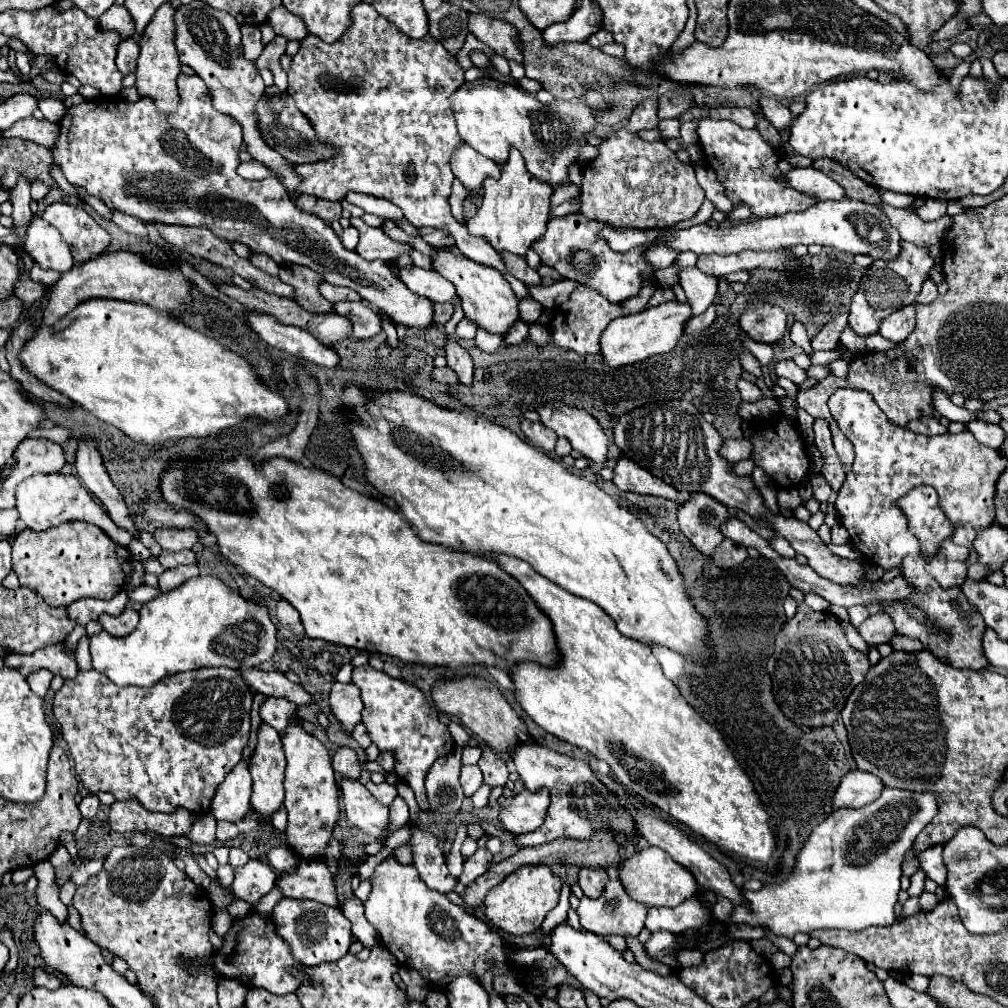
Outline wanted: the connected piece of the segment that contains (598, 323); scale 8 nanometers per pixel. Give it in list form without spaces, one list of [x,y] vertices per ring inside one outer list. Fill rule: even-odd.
[[[653,274],[643,276],[643,292],[639,292],[639,296],[633,296],[631,300],[623,300],[623,304],[611,304],[607,298],[599,296],[599,292],[595,292],[595,288],[583,288],[579,284],[571,292],[569,300],[553,310],[553,318],[551,318],[553,342],[559,348],[573,350],[583,356],[585,354],[599,354],[599,336],[603,334],[603,328],[607,328],[607,324],[617,316],[629,316],[629,314],[645,310],[645,306],[653,298],[655,290],[657,290],[657,280],[653,278]]]

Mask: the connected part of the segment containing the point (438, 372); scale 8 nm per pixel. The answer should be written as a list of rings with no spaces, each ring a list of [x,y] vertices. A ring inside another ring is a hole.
[[[435,368],[433,370],[433,378],[441,384],[457,384],[459,376],[455,376],[455,372],[451,372],[451,368]]]

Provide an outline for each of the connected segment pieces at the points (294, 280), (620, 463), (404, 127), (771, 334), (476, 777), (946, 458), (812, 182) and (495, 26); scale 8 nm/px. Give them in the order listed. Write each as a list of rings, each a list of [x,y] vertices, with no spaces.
[[[283,264],[279,272],[279,280],[295,288],[297,302],[305,310],[316,314],[334,312],[334,304],[325,300],[317,290],[317,286],[323,282],[321,274],[299,264]]]
[[[619,458],[615,466],[615,476],[613,482],[619,490],[623,492],[637,492],[637,494],[651,494],[651,496],[661,496],[669,500],[677,500],[677,490],[635,464],[629,458]]]
[[[365,2],[357,4],[351,10],[351,28],[347,28],[347,32],[333,44],[327,44],[317,36],[303,38],[299,52],[291,62],[287,92],[315,128],[317,140],[331,146],[337,154],[313,164],[293,166],[293,172],[301,180],[297,192],[327,200],[343,200],[347,192],[383,196],[397,204],[403,210],[405,218],[417,228],[431,226],[449,232],[455,238],[457,248],[467,258],[503,272],[517,298],[525,298],[529,296],[525,284],[503,268],[503,260],[495,248],[491,248],[487,240],[471,236],[467,232],[467,224],[455,220],[449,208],[451,182],[455,178],[449,166],[449,158],[453,148],[459,146],[461,138],[457,134],[457,124],[447,98],[465,82],[463,74],[465,70],[459,66],[457,58],[451,56],[435,38],[429,34],[419,40],[405,36],[395,24],[385,20],[375,8],[371,8],[371,4]]]
[[[749,302],[747,310],[739,318],[743,330],[755,342],[773,344],[783,338],[787,330],[787,314],[769,302]]]
[[[477,764],[475,766],[463,766],[459,780],[461,780],[465,796],[473,796],[481,788],[481,784],[483,784],[483,776],[481,776],[479,766]]]
[[[839,388],[829,398],[829,410],[841,432],[855,446],[853,470],[847,474],[835,502],[835,510],[841,516],[839,522],[849,532],[853,548],[861,552],[867,562],[883,570],[901,568],[907,554],[919,558],[919,540],[907,528],[907,516],[899,512],[895,500],[903,498],[915,486],[933,486],[939,494],[943,514],[953,524],[953,534],[941,542],[939,552],[927,562],[927,570],[941,588],[959,588],[967,578],[967,558],[977,532],[995,518],[995,484],[1007,460],[1003,460],[999,452],[973,442],[967,430],[961,434],[923,436],[891,424],[873,396],[863,390]]]
[[[809,166],[809,168],[795,168],[791,170],[789,174],[785,174],[787,178],[787,184],[797,188],[799,192],[805,192],[805,194],[811,194],[811,196],[817,196],[819,200],[845,200],[847,194],[841,190],[841,186],[831,180],[825,172]]]
[[[471,14],[471,32],[485,42],[495,54],[515,60],[517,64],[523,64],[523,56],[519,56],[519,32],[513,24],[507,24],[505,20],[495,20],[485,14]]]

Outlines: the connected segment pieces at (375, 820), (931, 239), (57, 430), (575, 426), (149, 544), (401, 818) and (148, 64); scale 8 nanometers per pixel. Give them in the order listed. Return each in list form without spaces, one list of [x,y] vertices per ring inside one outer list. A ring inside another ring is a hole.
[[[341,778],[339,786],[343,792],[347,820],[375,838],[387,838],[389,808],[381,806],[361,782]]]
[[[877,204],[879,210],[883,210],[889,216],[889,222],[897,232],[901,234],[903,240],[917,244],[917,246],[927,246],[927,244],[941,244],[947,228],[951,228],[951,216],[945,214],[935,222],[923,222],[911,208],[891,208],[887,204]]]
[[[55,426],[55,428],[51,428],[51,430],[41,428],[41,430],[37,430],[37,432],[31,432],[31,436],[45,436],[45,438],[49,438],[49,440],[55,440],[57,444],[65,444],[73,434],[71,434],[69,428]]]
[[[545,404],[537,408],[541,422],[555,430],[557,436],[565,436],[573,450],[581,452],[597,466],[607,462],[607,436],[597,420],[581,408],[569,408],[565,404]]]
[[[142,531],[140,534],[140,541],[150,551],[152,556],[155,556],[156,558],[160,556],[162,549],[152,534]]]
[[[397,796],[389,808],[391,808],[391,826],[393,826],[389,830],[395,832],[395,830],[399,830],[399,826],[403,826],[409,820],[409,808],[401,796]]]
[[[165,2],[153,16],[153,20],[147,24],[143,36],[139,38],[141,54],[137,58],[137,92],[141,98],[151,98],[161,112],[175,112],[179,106],[179,90],[177,90],[177,76],[181,74],[181,62],[177,58],[177,50],[173,44],[175,24],[173,24],[173,6],[171,2]]]

